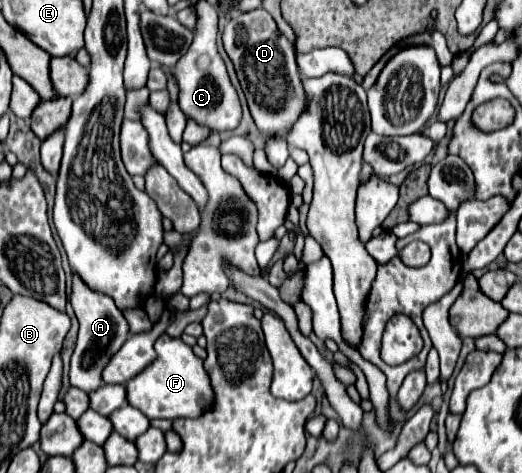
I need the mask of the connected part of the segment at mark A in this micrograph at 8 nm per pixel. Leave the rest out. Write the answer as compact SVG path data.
M73 275L73 295L71 305L75 309L75 315L79 319L79 339L75 345L75 353L71 357L71 371L69 379L73 387L79 387L87 393L99 389L103 385L103 369L111 361L111 357L121 349L121 345L129 337L129 323L123 317L123 313L117 309L117 305L111 301L111 297L103 297L101 293L91 293L79 277Z

